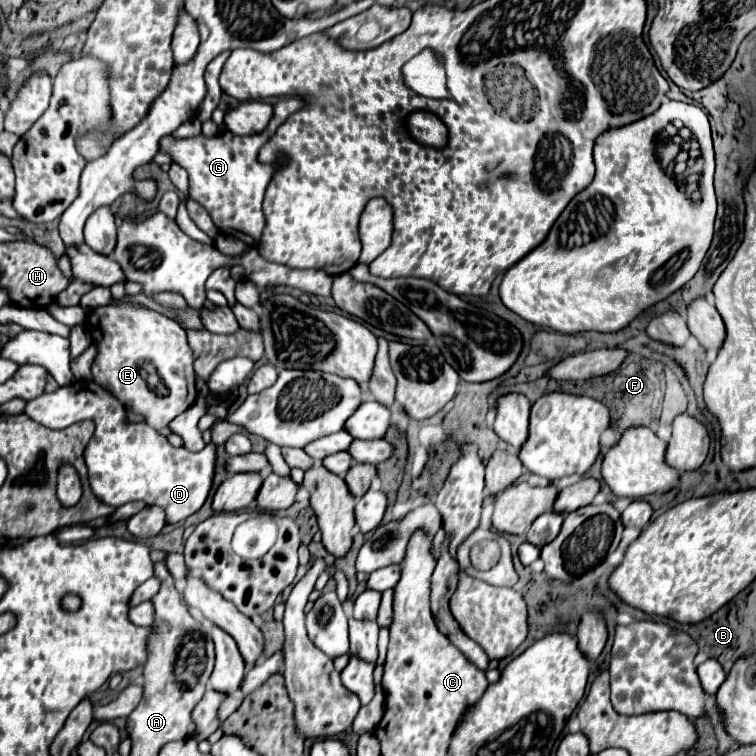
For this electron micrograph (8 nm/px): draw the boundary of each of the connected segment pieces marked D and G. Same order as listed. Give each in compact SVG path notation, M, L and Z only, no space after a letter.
M76 381L68 387L58 387L54 393L42 393L40 397L26 403L24 413L48 429L64 429L64 427L68 427L76 421L84 421L84 419L92 419L96 423L96 433L86 447L84 459L88 459L86 465L88 465L88 473L90 473L90 487L92 487L94 495L98 499L102 499L106 505L120 507L130 501L144 501L148 505L162 507L166 511L166 523L176 525L176 523L182 523L192 513L196 513L204 505L204 501L210 493L216 461L214 443L206 445L198 453L193 453L184 447L173 447L167 437L160 435L154 429L148 429L148 425L142 425L142 423L126 425L124 423L124 407L120 405L120 401L114 395L110 395L108 391L104 391L102 387L98 387L94 381Z
M290 97L290 99L284 99L284 101L278 101L274 105L274 113L272 113L272 119L268 123L268 127L262 131L262 133L256 133L256 135L246 135L246 137L238 137L238 135L230 135L230 131L224 131L224 133L218 133L214 137L204 137L204 135L196 135L196 137L190 137L190 139L178 139L174 141L172 137L164 137L162 139L162 151L170 153L174 157L174 163L182 165L188 175L190 175L190 199L198 201L200 205L204 205L204 209L210 213L214 225L218 227L220 233L226 233L226 235L232 235L240 241L244 241L246 245L250 247L256 247L258 245L258 239L264 231L264 213L262 213L262 199L264 199L264 191L266 187L270 185L272 177L274 177L274 169L268 167L268 165L262 165L256 161L256 155L258 155L258 149L264 145L264 141L270 139L270 135L298 109L302 107L302 101L296 99L296 97Z

